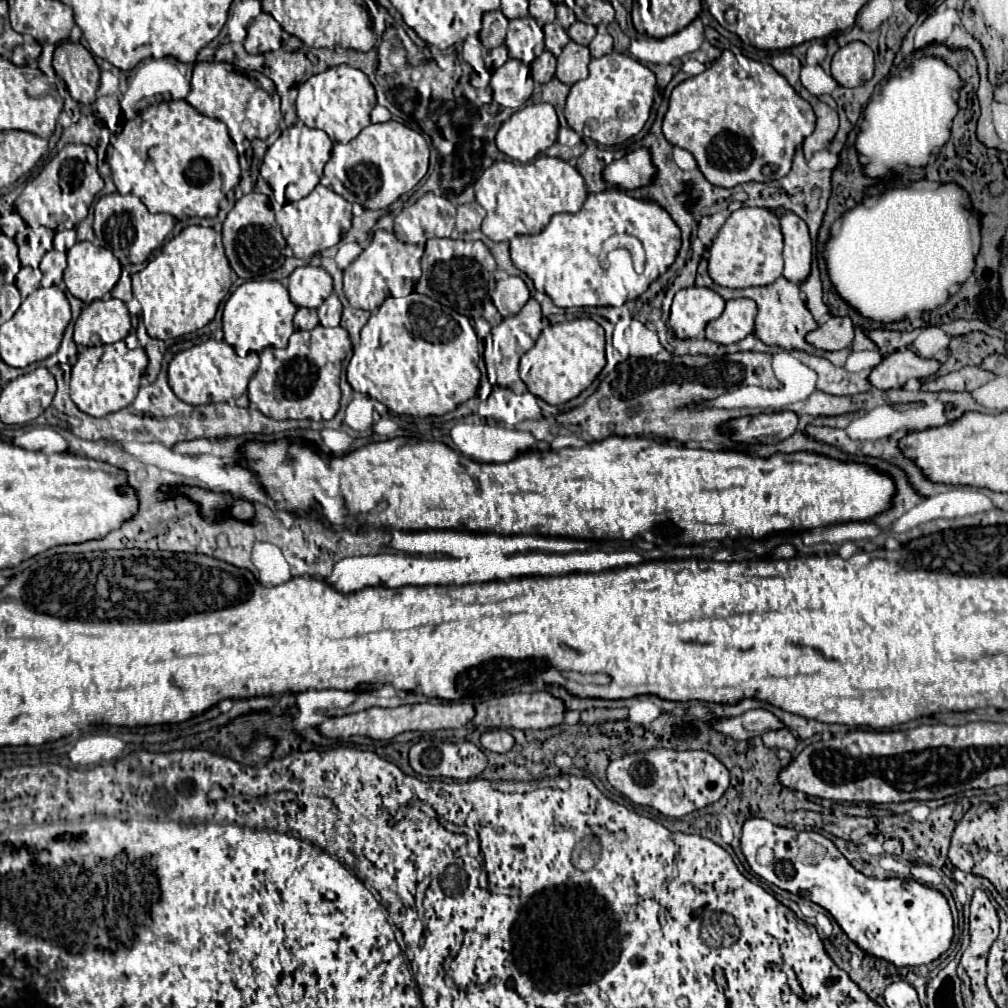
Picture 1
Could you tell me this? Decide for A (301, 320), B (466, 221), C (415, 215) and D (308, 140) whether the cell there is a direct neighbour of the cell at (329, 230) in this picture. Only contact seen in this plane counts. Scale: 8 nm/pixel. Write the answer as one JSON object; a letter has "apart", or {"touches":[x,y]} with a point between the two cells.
{"A":"apart","B":"apart","C":"apart","D":{"touches":[301,197]}}

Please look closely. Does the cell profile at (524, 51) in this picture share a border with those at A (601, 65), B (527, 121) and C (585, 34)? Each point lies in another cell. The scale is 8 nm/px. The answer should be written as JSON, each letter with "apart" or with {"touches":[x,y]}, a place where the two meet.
{"A":"apart","B":"apart","C":"apart"}

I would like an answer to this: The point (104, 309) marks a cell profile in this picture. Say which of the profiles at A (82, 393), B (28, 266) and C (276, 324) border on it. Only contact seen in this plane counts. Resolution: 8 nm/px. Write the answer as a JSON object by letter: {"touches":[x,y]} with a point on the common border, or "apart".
{"A":{"touches":[102,344]},"B":"apart","C":"apart"}

